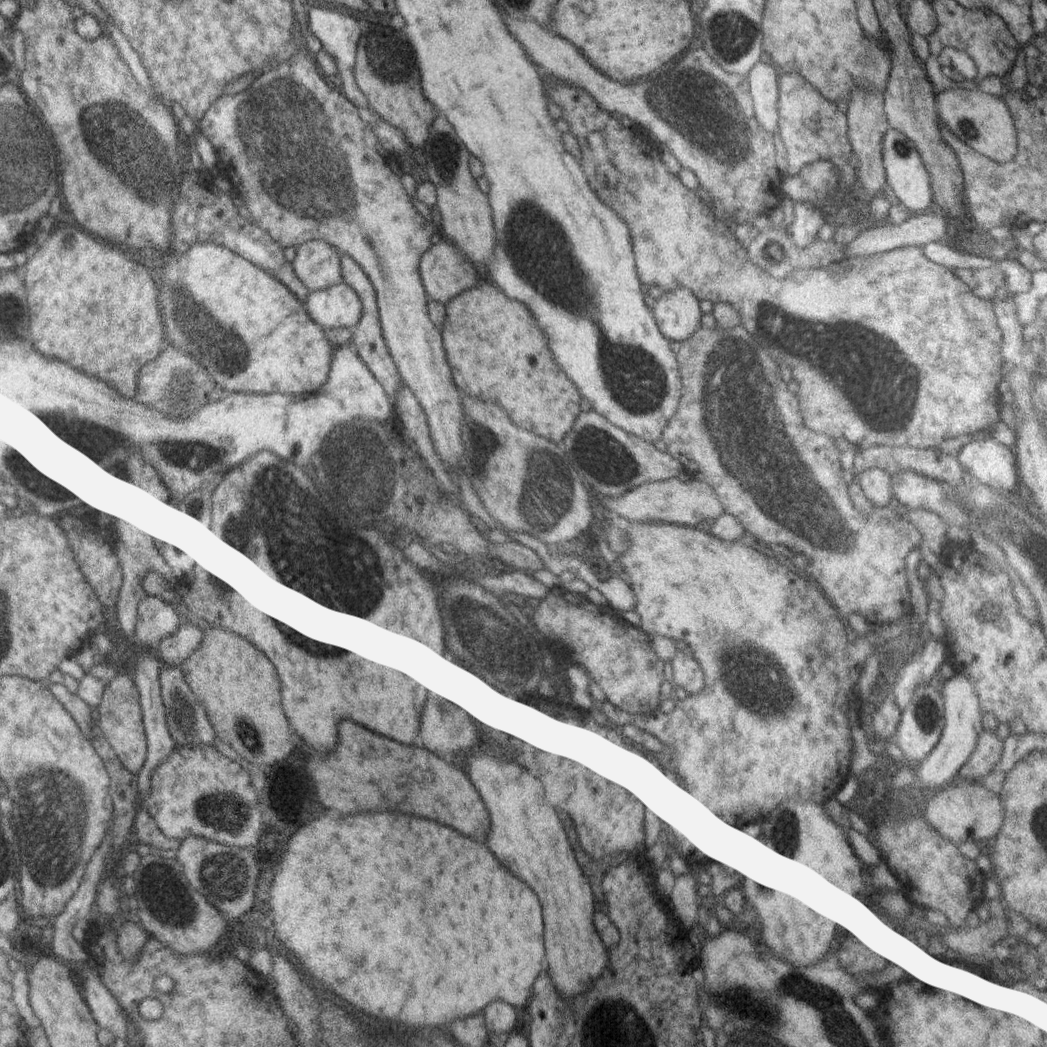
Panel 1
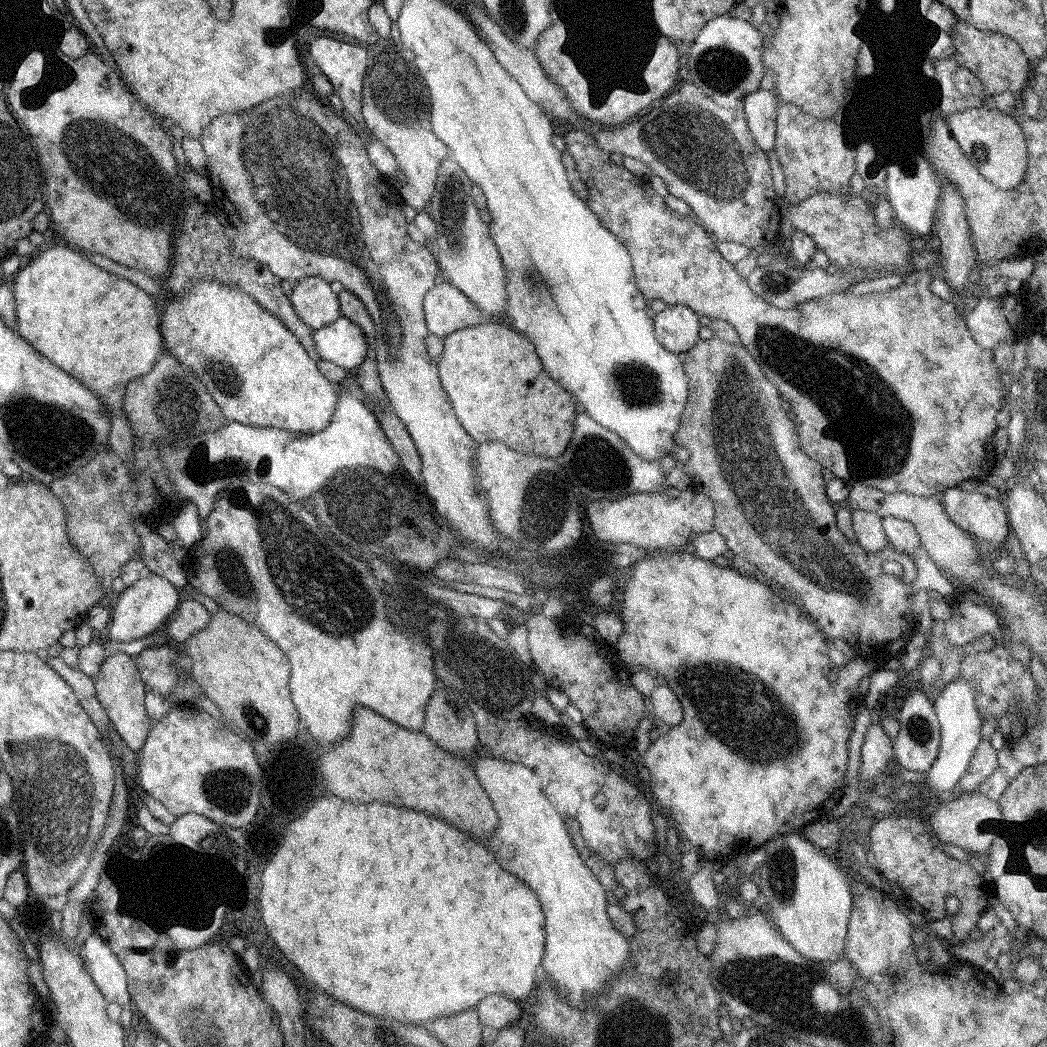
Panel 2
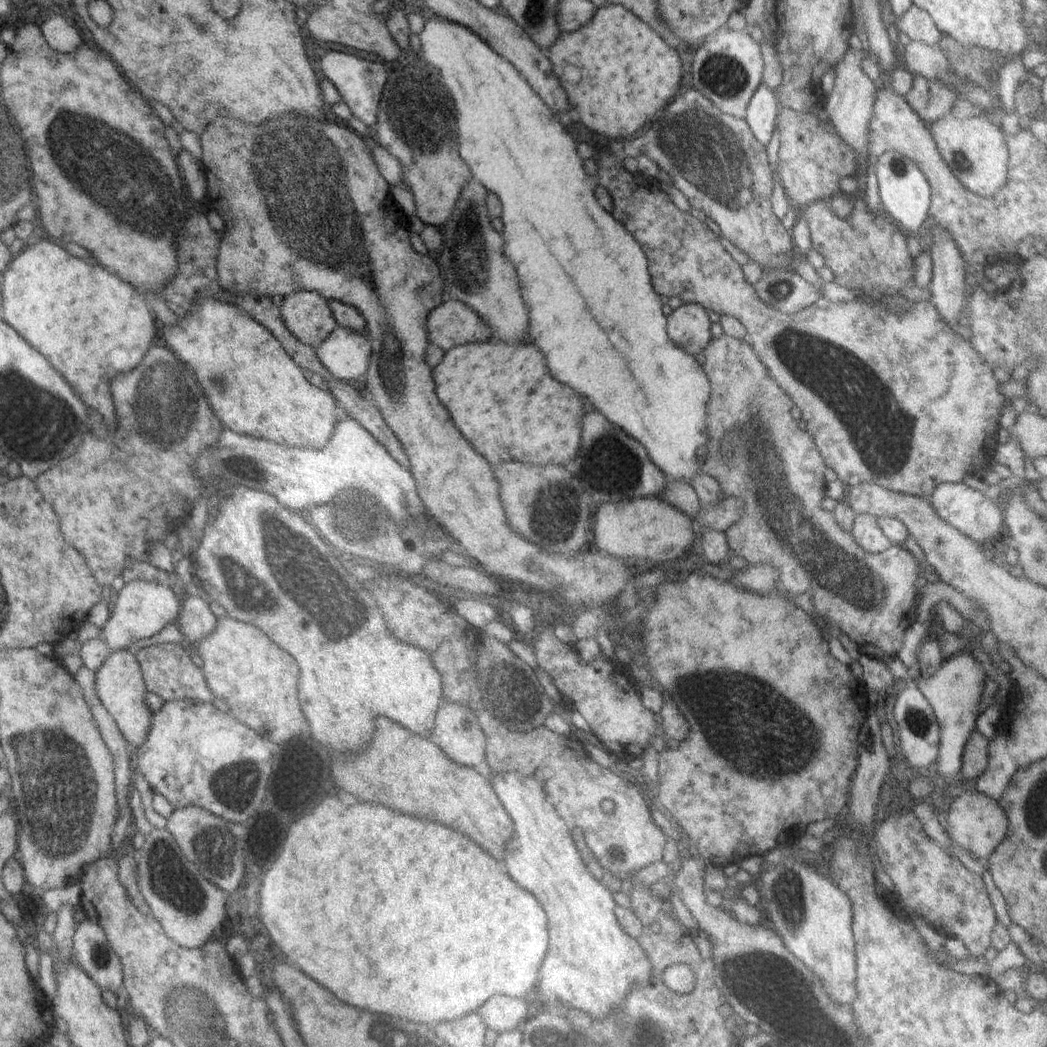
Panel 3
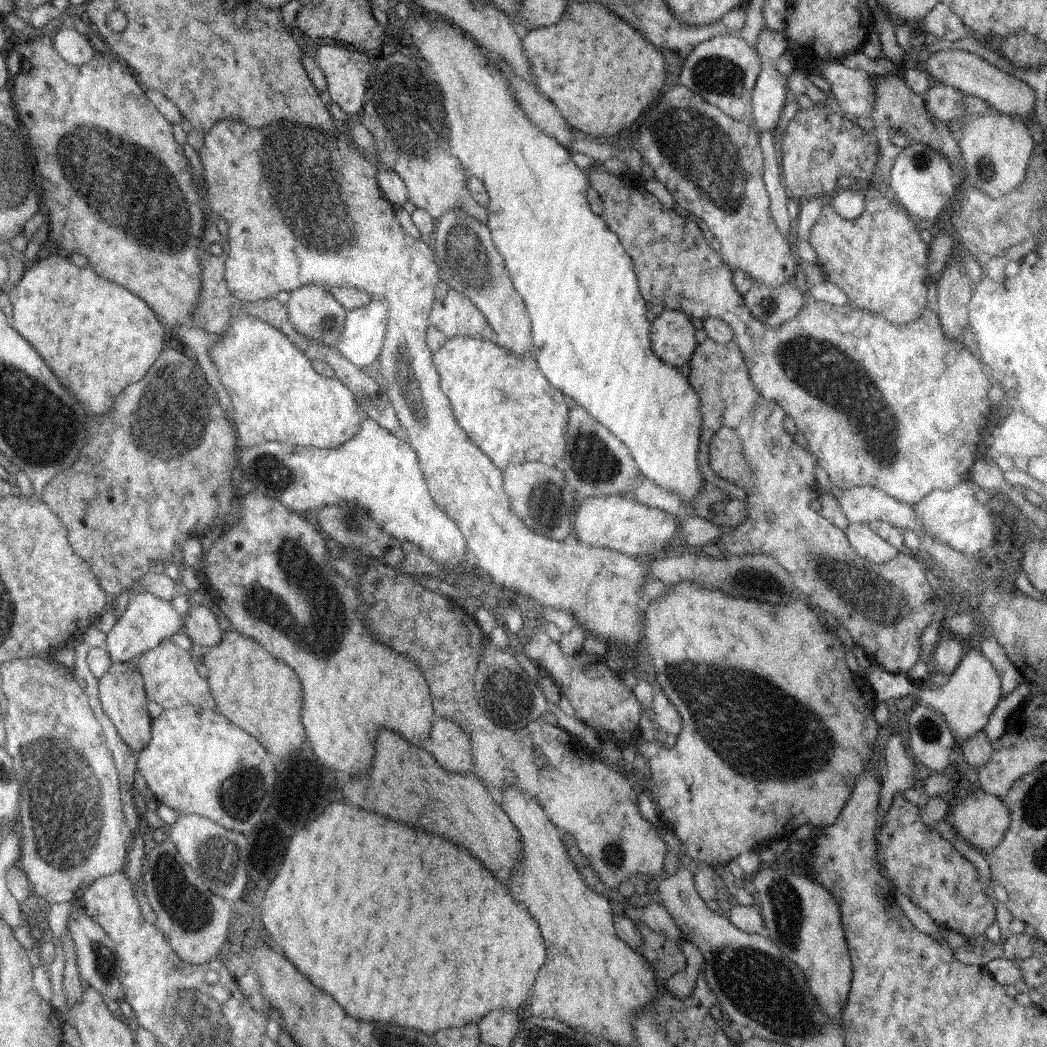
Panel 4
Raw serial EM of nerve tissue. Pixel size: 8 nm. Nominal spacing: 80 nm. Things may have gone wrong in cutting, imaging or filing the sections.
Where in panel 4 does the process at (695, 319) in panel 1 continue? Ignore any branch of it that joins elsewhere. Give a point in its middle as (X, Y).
(672, 336)

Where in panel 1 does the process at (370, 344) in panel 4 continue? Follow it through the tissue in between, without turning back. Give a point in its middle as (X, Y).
(337, 307)

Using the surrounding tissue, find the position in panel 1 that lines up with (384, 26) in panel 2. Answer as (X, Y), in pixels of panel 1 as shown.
(380, 0)

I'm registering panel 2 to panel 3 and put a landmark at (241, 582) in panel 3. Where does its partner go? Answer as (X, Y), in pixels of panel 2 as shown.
(242, 585)

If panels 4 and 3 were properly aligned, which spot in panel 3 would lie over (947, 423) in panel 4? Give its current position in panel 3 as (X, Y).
(948, 424)

